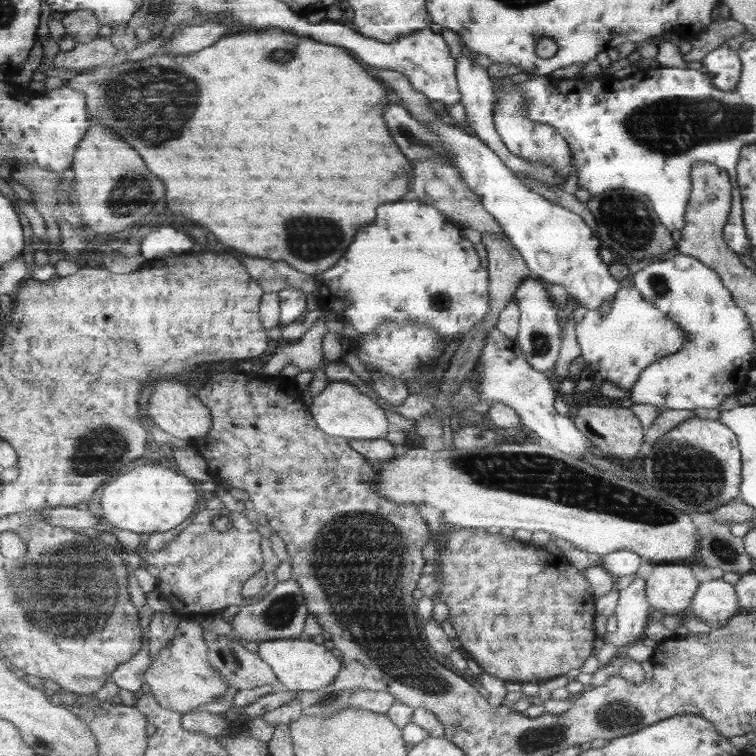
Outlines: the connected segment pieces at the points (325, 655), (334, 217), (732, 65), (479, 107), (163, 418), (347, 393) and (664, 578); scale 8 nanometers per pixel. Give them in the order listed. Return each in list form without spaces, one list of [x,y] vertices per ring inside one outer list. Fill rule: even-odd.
[[[308,638],[300,639],[280,639],[275,641],[264,641],[259,644],[258,653],[277,672],[281,687],[287,690],[326,690],[333,685],[336,679],[343,672],[343,663],[328,650],[325,645],[317,644]]]
[[[246,28],[245,30],[237,29],[235,32],[242,32],[242,34],[226,36],[218,44],[208,46],[206,50],[200,50],[198,54],[192,52],[192,54],[180,53],[180,56],[168,56],[168,54],[164,56],[165,53],[159,51],[152,57],[140,61],[109,64],[87,73],[81,73],[68,79],[67,86],[87,95],[87,108],[93,122],[104,122],[106,126],[112,126],[116,134],[120,134],[128,144],[140,150],[140,154],[148,162],[148,168],[158,178],[164,178],[168,186],[168,202],[172,210],[210,226],[210,230],[216,232],[226,244],[238,248],[244,254],[250,254],[254,258],[260,256],[260,258],[270,258],[270,260],[286,261],[294,268],[316,277],[334,268],[346,257],[346,252],[354,244],[360,228],[364,228],[366,224],[378,218],[378,208],[382,204],[402,200],[404,194],[406,198],[410,198],[408,174],[410,170],[414,170],[414,162],[411,159],[408,160],[406,154],[400,150],[400,146],[392,138],[388,124],[384,120],[384,110],[387,111],[386,106],[392,104],[388,99],[386,84],[377,79],[375,75],[366,72],[364,63],[362,66],[362,61],[350,55],[348,50],[331,43],[319,42],[318,39],[299,36],[299,34],[292,33],[292,30],[286,29]]]
[[[727,44],[712,50],[702,61],[712,84],[724,91],[734,91],[736,83],[741,80],[742,63],[736,50]]]
[[[467,51],[463,55],[460,55],[457,60],[459,85],[463,94],[462,102],[466,109],[469,125],[475,130],[476,135],[483,139],[484,142],[487,142],[488,146],[491,146],[495,152],[504,159],[504,162],[511,167],[512,171],[522,171],[522,173],[526,173],[526,175],[530,175],[530,177],[536,177],[538,181],[564,188],[563,183],[565,183],[566,180],[562,178],[562,174],[558,172],[558,170],[548,168],[548,166],[536,166],[536,164],[532,164],[532,162],[528,162],[528,160],[516,156],[516,154],[508,148],[507,143],[504,142],[499,128],[497,128],[495,124],[498,95],[496,95],[496,88],[494,88],[494,78],[490,76],[488,68],[484,68],[484,66],[476,60],[476,56]]]
[[[165,377],[154,381],[154,392],[150,396],[149,414],[156,425],[164,431],[192,442],[194,438],[204,438],[214,428],[214,415],[207,403],[202,402],[194,392],[188,390],[186,379]]]
[[[332,381],[320,396],[313,399],[311,411],[315,414],[319,426],[336,437],[376,440],[388,438],[393,428],[386,411],[380,407],[378,401],[348,381]]]
[[[656,566],[646,579],[645,594],[652,610],[663,610],[666,614],[689,612],[694,594],[699,588],[698,579],[690,566]]]

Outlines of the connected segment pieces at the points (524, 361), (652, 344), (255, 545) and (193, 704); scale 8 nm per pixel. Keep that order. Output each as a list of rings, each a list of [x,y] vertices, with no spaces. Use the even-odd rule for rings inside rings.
[[[496,326],[488,334],[488,344],[478,367],[482,373],[482,400],[490,404],[506,403],[516,408],[522,416],[523,424],[536,432],[539,439],[547,440],[556,450],[564,451],[573,458],[584,459],[587,455],[599,454],[595,444],[580,432],[572,417],[563,416],[556,410],[556,400],[562,394],[556,390],[549,375],[532,366],[518,338],[511,340]]]
[[[634,285],[620,289],[615,300],[607,307],[596,311],[588,309],[575,331],[581,356],[590,372],[628,391],[644,367],[676,353],[686,341],[686,332],[680,330],[680,326],[658,310],[655,304],[644,298]]]
[[[226,508],[222,509],[201,509],[193,518],[187,528],[180,533],[173,542],[166,545],[164,549],[159,551],[153,551],[144,553],[147,564],[154,564],[160,569],[160,578],[158,579],[158,590],[161,593],[163,599],[171,602],[171,609],[176,610],[180,614],[192,614],[192,613],[208,613],[215,610],[224,610],[230,606],[250,606],[252,604],[260,603],[264,601],[268,596],[273,594],[273,590],[276,590],[276,586],[280,584],[276,574],[267,574],[267,586],[256,597],[246,598],[242,594],[242,588],[244,584],[256,576],[258,572],[264,570],[264,552],[262,552],[262,537],[259,532],[256,523],[251,523],[244,513],[235,513],[229,511]],[[220,516],[228,516],[233,523],[233,528],[227,532],[221,532],[217,530],[215,523]]]
[[[182,620],[174,640],[160,651],[160,655],[146,672],[146,682],[162,706],[186,714],[198,711],[209,702],[222,698],[228,692],[229,682],[210,662],[210,647],[204,636],[205,627],[198,620]]]

